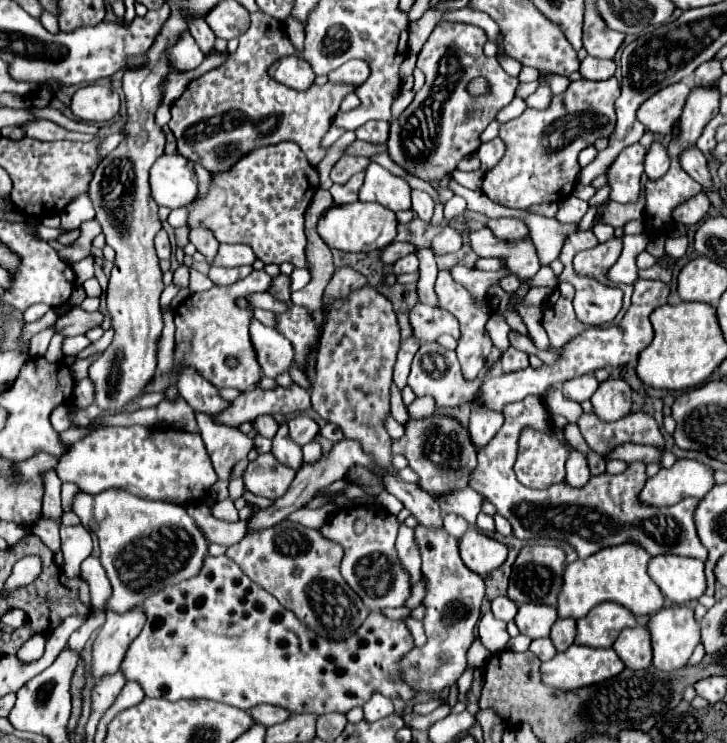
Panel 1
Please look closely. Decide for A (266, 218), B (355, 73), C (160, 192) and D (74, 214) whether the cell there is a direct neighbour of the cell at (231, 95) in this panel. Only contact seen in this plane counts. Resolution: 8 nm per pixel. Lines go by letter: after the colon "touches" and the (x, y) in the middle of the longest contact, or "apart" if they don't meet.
A: touches (266, 146)
B: touches (343, 84)
C: touches (185, 158)
D: apart

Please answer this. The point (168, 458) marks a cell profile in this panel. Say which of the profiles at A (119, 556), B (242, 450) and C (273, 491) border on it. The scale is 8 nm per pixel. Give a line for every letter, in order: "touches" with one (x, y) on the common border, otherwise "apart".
A: touches (131, 494)
B: touches (209, 456)
C: apart

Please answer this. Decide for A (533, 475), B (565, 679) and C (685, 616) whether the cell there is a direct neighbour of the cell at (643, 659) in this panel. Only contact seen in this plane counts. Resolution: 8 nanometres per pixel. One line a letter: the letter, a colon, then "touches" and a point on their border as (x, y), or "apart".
A: apart
B: touches (619, 657)
C: touches (650, 643)

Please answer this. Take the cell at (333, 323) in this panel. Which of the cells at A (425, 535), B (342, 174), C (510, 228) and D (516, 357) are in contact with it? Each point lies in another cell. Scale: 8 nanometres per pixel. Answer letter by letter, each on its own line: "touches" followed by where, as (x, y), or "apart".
A: touches (429, 525)
B: apart
C: apart
D: apart

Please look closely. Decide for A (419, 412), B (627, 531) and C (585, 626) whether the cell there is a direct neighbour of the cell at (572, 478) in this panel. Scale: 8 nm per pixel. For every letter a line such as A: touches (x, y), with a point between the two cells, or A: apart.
A: apart
B: touches (576, 486)
C: apart

